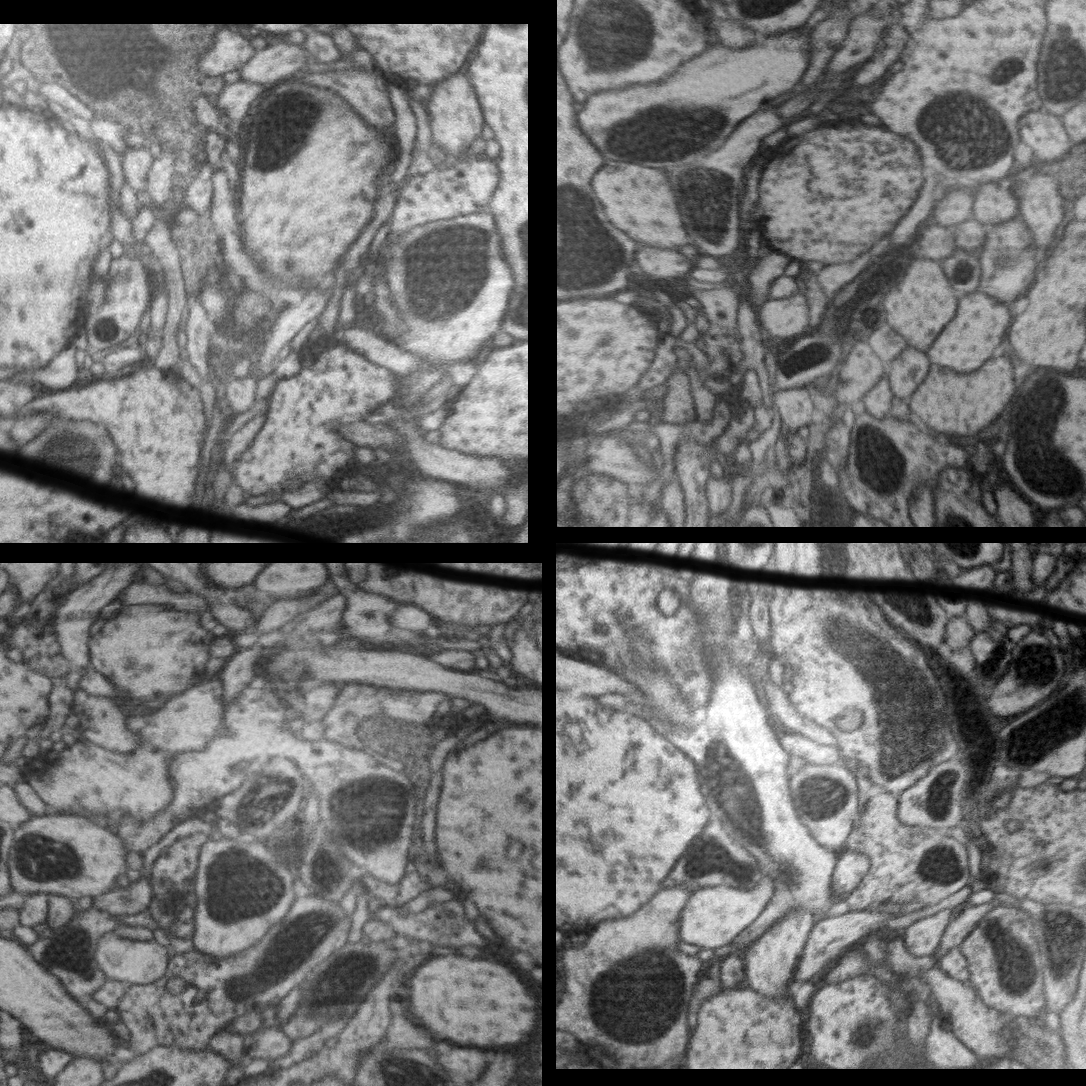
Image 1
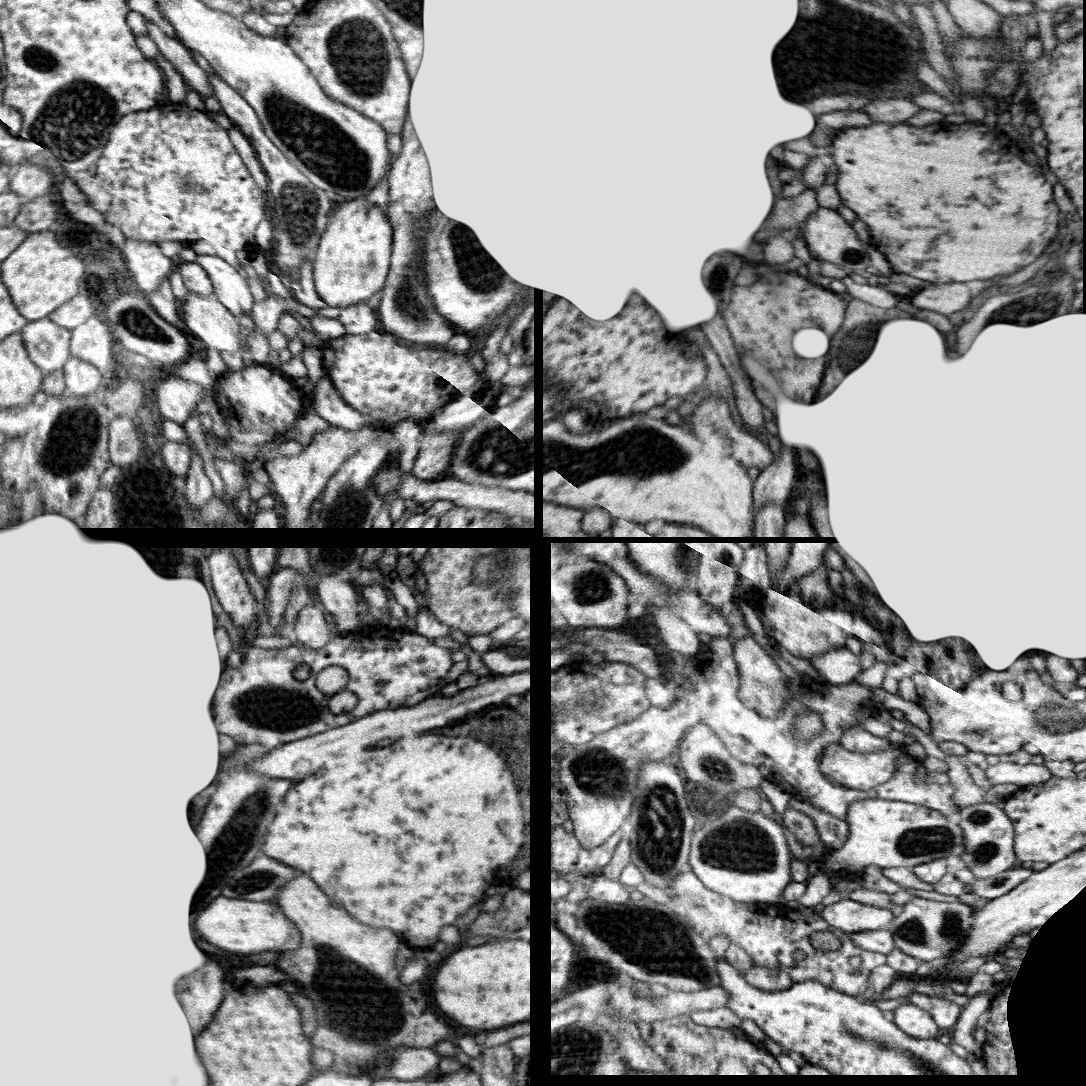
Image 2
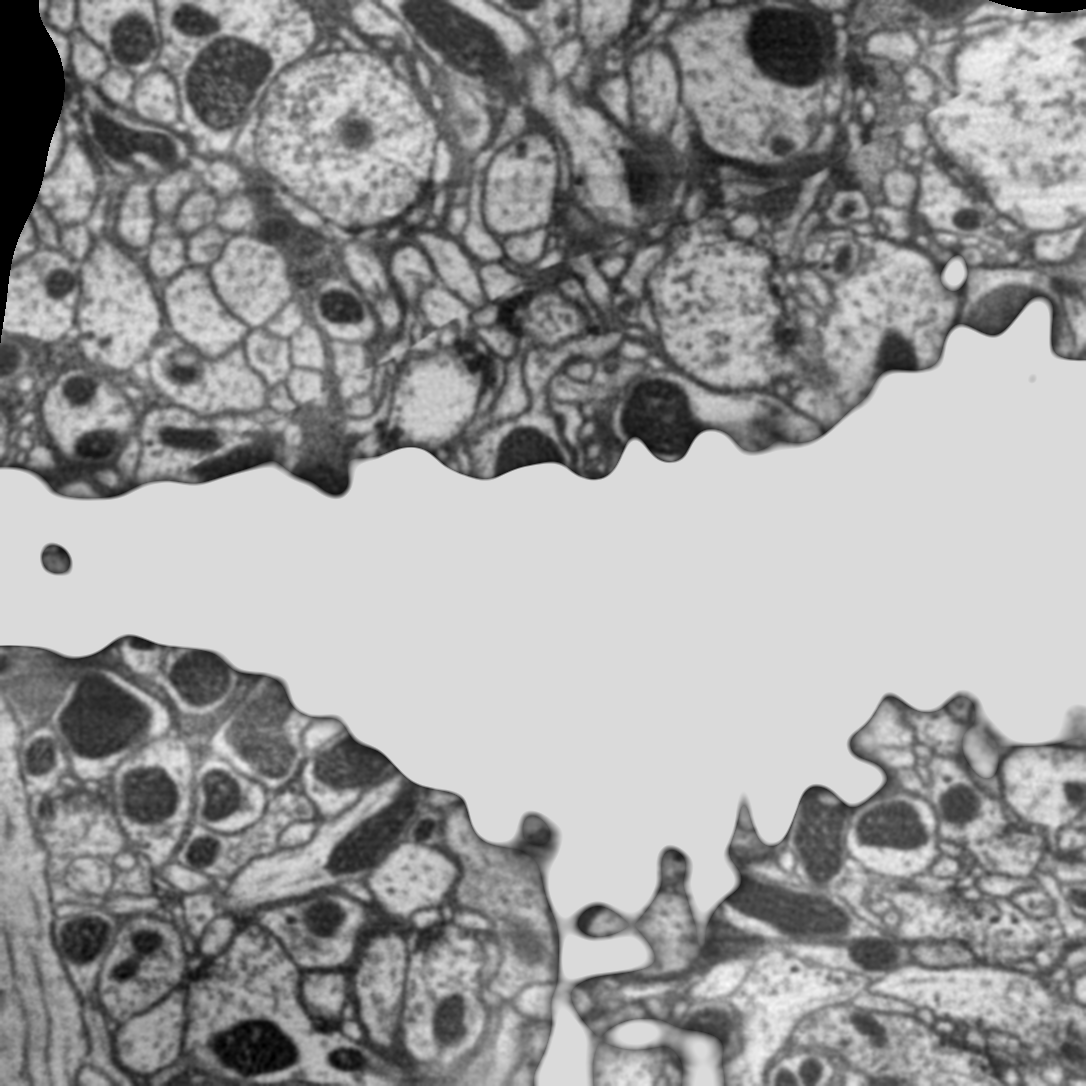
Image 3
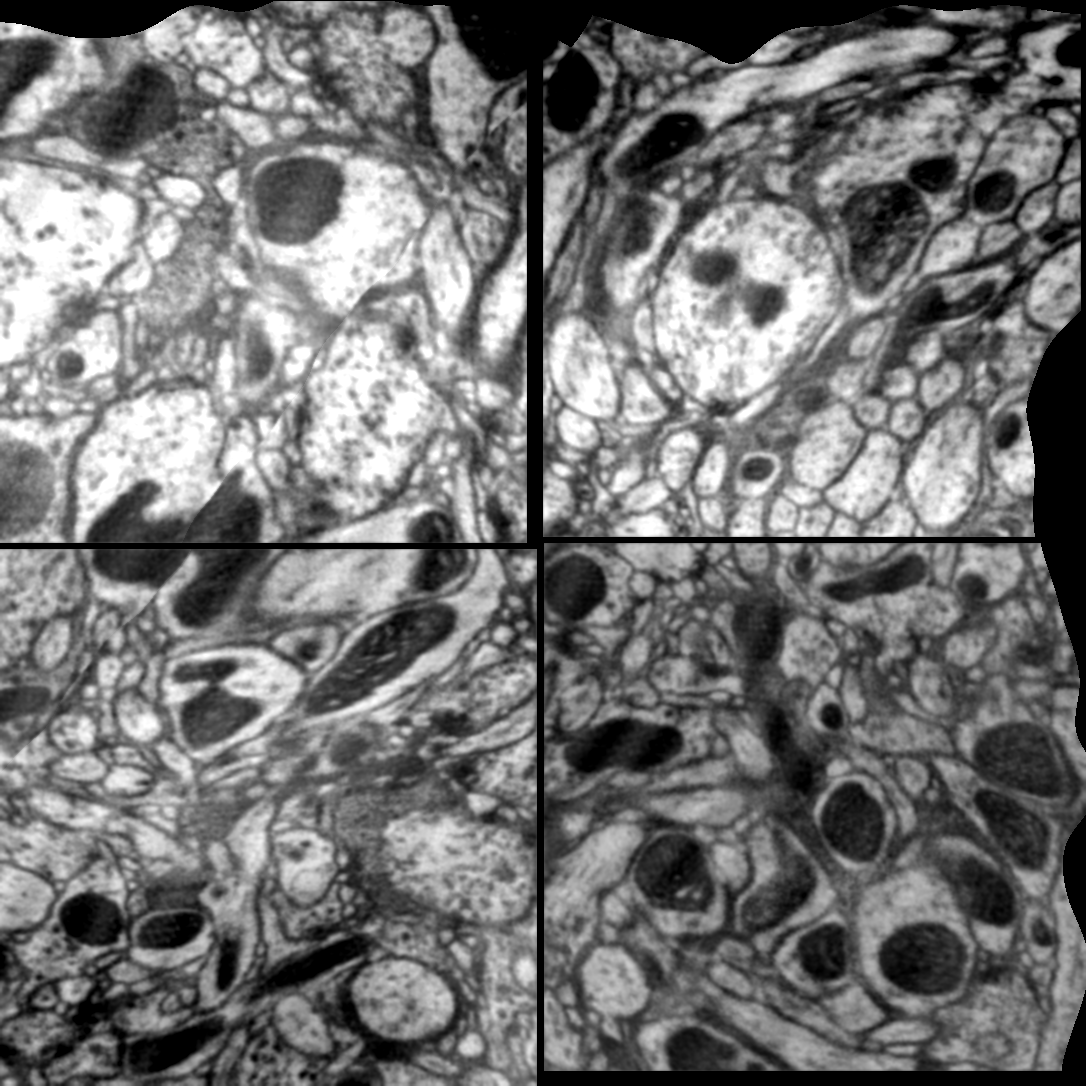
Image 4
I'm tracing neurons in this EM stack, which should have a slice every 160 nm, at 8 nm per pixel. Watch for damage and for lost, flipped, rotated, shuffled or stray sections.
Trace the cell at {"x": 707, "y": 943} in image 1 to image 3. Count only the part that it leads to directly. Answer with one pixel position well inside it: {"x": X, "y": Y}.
{"x": 411, "y": 877}

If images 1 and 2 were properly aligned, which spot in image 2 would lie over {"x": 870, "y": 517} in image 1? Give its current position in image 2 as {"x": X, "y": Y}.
{"x": 99, "y": 492}

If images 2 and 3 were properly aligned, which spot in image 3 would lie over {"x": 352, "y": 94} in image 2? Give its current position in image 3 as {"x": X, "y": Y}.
{"x": 516, "y": 8}

